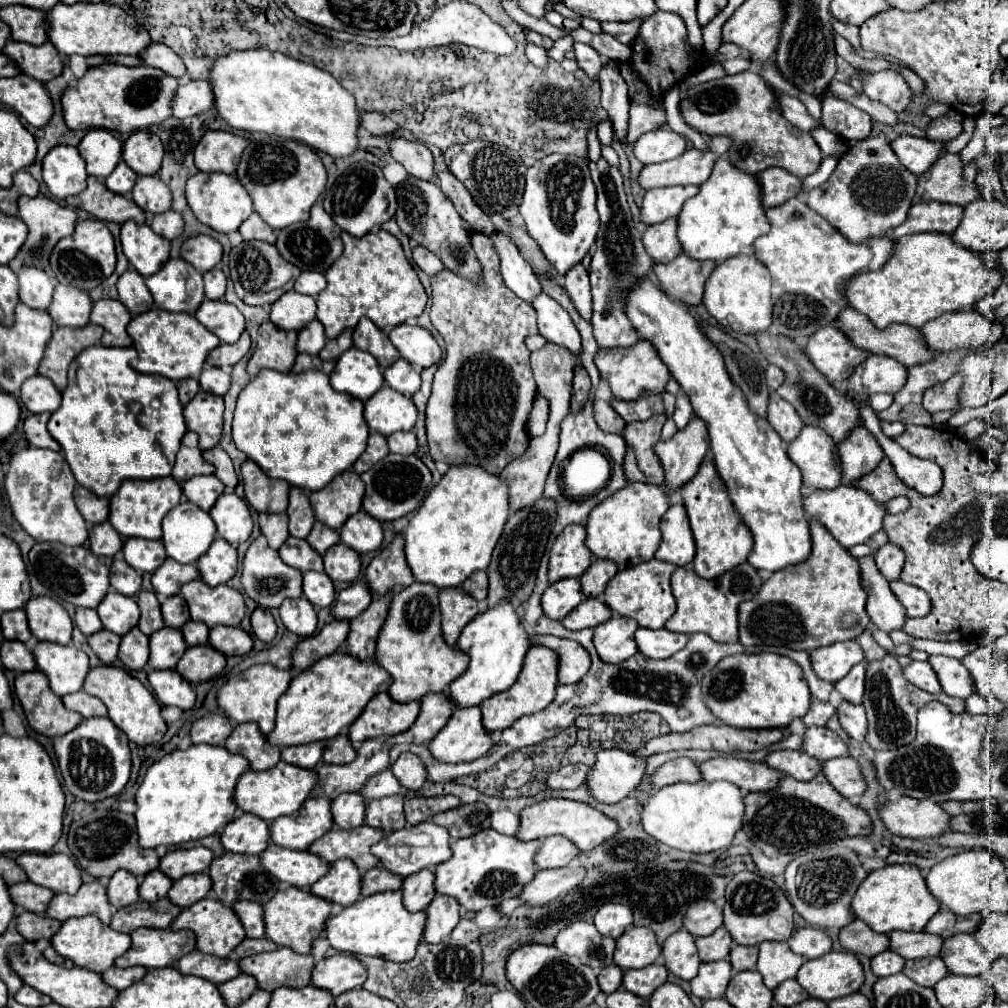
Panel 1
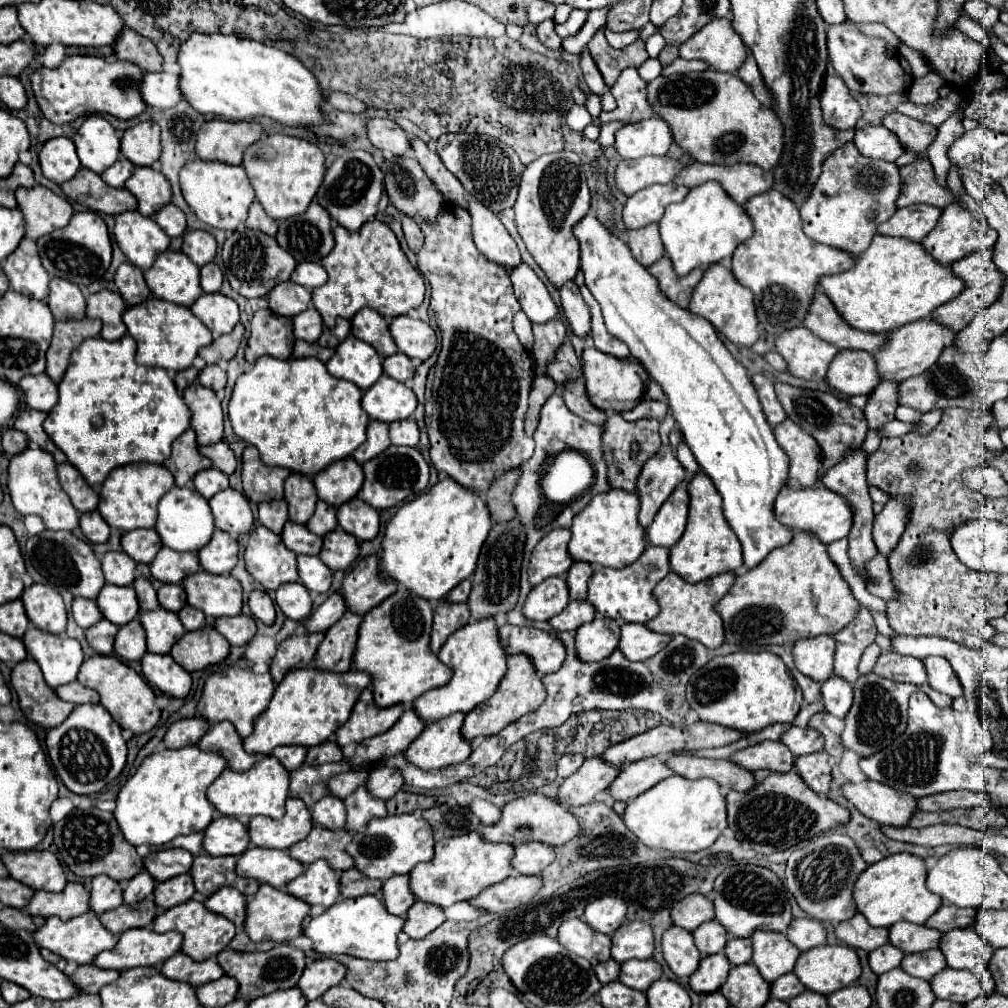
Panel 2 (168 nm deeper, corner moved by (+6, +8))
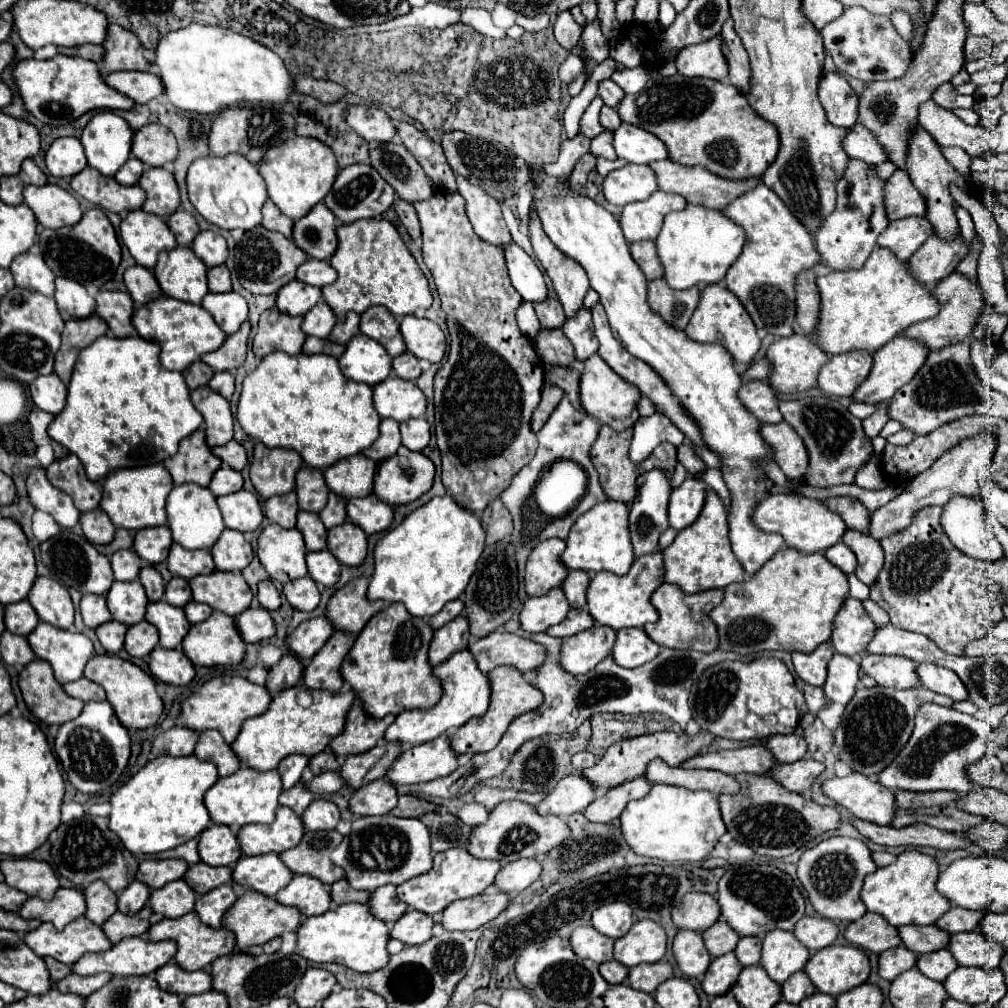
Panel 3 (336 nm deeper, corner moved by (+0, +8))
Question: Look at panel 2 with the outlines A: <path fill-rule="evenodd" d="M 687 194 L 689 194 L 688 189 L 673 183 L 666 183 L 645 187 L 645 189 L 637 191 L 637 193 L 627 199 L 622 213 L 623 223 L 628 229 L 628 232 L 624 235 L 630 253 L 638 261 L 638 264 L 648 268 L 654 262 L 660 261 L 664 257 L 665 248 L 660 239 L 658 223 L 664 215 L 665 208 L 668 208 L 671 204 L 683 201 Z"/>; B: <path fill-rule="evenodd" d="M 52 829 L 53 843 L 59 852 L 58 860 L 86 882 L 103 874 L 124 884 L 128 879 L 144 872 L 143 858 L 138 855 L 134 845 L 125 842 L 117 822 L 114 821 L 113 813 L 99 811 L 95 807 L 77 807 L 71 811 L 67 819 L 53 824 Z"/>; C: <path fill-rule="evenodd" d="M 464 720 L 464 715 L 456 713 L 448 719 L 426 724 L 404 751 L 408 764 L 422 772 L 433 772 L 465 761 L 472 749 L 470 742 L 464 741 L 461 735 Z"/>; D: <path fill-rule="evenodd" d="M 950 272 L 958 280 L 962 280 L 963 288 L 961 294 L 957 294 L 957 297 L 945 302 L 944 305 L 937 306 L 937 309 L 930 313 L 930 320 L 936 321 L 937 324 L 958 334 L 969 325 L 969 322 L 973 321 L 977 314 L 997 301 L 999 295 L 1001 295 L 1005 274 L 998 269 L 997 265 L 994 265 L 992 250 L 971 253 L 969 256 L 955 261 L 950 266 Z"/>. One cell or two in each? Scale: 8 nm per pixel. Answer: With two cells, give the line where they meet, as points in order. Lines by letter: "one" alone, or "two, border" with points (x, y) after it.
A: two, border (657, 224), (647, 224), (644, 227), (628, 230)
B: one
C: one
D: one

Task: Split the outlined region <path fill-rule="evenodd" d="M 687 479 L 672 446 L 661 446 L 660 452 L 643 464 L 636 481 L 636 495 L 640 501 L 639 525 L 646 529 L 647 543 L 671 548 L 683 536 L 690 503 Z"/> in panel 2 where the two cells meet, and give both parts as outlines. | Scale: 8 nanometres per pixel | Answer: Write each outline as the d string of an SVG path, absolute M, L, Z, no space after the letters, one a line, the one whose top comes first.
M661 446L660 452L643 464L636 481L640 501L638 520L642 529L648 529L669 495L687 479L672 446Z
M687 481L677 485L655 514L653 523L646 529L647 543L671 548L681 539L689 514L690 495L687 487Z

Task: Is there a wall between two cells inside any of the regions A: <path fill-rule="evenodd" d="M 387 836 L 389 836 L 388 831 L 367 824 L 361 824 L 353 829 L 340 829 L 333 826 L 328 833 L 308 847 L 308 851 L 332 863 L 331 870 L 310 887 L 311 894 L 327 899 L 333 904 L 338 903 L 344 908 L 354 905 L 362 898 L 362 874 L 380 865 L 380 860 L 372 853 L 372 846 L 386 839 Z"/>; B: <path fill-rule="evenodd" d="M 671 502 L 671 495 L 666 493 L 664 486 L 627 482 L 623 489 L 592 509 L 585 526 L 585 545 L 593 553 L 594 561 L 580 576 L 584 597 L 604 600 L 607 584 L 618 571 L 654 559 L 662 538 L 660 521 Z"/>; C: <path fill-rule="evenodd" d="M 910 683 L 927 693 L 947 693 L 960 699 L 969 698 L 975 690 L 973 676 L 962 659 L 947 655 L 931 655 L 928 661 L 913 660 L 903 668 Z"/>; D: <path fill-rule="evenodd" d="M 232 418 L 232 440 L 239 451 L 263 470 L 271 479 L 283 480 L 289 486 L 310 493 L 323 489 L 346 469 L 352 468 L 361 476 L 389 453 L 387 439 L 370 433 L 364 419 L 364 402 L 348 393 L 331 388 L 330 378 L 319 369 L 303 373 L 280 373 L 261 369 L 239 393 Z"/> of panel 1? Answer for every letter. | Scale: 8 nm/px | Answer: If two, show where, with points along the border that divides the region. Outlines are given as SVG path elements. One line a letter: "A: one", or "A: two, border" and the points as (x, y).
A: two, border (332, 864), (339, 858), (350, 858), (362, 873)
B: two, border (594, 558), (613, 560), (621, 568)
C: two, border (928, 661), (936, 674), (942, 691)
D: two, border (370, 433), (366, 440), (365, 448), (354, 461), (352, 467)

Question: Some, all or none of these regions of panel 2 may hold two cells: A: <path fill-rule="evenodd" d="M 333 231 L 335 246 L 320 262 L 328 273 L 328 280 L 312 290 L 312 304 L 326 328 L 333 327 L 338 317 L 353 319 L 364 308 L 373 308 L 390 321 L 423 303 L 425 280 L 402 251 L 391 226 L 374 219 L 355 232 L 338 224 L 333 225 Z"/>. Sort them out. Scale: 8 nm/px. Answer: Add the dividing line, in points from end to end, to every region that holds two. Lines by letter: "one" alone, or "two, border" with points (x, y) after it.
A: one

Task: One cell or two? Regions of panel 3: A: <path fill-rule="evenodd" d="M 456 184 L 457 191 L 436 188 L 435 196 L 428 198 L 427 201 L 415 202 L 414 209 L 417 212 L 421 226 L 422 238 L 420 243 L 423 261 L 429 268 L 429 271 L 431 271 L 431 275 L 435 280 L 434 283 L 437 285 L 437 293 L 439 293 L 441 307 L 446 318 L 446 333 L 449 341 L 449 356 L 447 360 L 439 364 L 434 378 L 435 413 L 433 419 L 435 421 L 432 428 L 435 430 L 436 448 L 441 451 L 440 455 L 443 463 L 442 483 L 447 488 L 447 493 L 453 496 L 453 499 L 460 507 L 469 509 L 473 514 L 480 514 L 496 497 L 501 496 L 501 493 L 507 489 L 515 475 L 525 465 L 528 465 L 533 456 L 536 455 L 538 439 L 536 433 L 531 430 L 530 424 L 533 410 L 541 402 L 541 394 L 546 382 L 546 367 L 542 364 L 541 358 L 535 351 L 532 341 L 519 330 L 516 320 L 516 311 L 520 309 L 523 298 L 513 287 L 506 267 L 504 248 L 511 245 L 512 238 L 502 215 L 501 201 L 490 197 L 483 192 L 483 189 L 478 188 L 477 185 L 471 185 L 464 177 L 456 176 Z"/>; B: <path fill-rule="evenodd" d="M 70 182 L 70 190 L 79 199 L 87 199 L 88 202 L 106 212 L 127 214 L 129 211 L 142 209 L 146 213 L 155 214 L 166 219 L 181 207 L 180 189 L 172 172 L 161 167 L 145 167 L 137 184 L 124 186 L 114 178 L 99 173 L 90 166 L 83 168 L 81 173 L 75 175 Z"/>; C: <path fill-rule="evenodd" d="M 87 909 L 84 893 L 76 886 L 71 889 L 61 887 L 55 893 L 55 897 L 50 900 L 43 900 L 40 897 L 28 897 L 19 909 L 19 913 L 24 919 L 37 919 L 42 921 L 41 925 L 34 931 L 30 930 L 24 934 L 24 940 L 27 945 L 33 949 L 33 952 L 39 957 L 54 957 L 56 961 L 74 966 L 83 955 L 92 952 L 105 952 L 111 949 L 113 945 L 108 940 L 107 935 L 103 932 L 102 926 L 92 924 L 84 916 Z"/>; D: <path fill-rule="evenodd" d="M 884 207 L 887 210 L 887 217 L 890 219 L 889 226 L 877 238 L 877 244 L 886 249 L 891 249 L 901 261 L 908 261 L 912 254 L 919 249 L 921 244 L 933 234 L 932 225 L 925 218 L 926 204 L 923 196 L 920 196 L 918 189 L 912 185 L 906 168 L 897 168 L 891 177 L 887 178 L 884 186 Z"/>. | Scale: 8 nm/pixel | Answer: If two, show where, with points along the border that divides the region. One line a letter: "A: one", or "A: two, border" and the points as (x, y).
A: two, border (456, 191), (465, 202), (465, 212), (474, 232), (489, 244), (503, 249)
B: two, border (135, 184), (145, 194), (142, 208)
C: two, border (83, 916), (77, 916), (62, 929), (58, 929), (50, 921), (42, 922)
D: two, border (923, 216), (909, 215), (890, 221)

